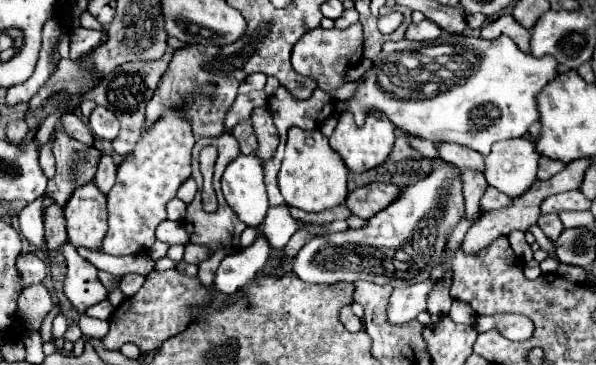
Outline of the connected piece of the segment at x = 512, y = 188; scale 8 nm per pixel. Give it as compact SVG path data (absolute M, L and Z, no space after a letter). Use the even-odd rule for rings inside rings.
M524 137L508 139L508 141L498 141L492 145L490 155L486 155L486 181L498 189L500 193L506 193L510 199L516 199L524 195L530 185L536 181L536 171L538 171L538 159L540 155L534 149L533 139Z

